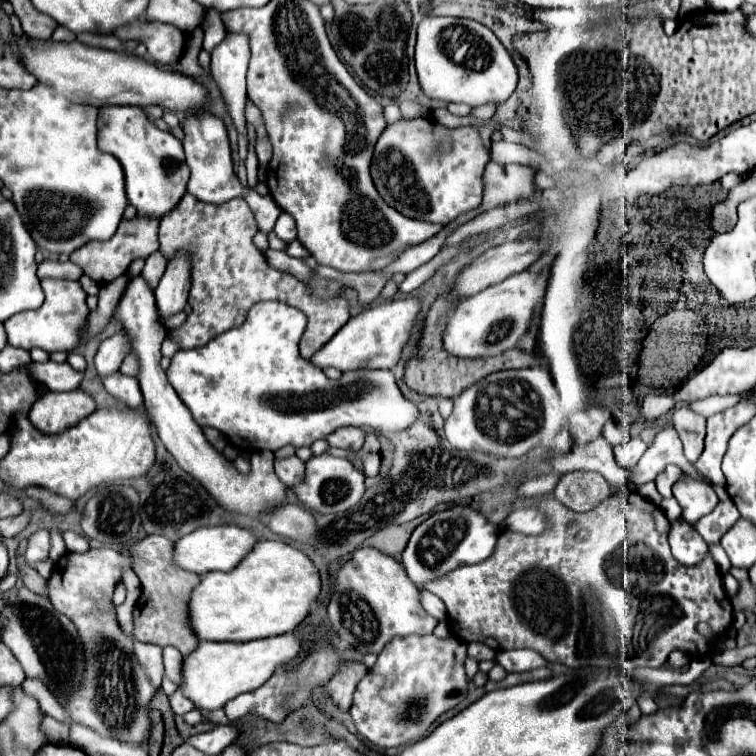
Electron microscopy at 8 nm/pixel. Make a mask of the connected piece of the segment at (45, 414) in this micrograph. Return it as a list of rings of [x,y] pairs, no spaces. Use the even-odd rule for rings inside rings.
[[[48,391],[40,397],[30,413],[30,423],[42,433],[62,433],[68,427],[78,425],[90,413],[94,413],[96,403],[88,393],[82,391],[66,391],[66,393],[52,393]]]

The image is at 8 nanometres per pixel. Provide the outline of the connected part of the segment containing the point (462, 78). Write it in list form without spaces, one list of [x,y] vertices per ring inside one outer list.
[[[428,15],[418,25],[416,71],[422,91],[430,99],[448,103],[466,103],[472,107],[484,103],[502,103],[516,89],[518,69],[500,39],[474,19]]]

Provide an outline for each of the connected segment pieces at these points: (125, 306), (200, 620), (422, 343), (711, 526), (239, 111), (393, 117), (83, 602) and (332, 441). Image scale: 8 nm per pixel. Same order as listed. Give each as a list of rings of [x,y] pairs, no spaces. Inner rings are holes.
[[[142,275],[132,277],[128,281],[122,293],[122,299],[116,305],[114,319],[122,325],[122,331],[126,331],[130,339],[130,353],[138,357],[138,383],[144,395],[144,405],[148,409],[150,423],[156,427],[160,441],[174,455],[178,465],[194,479],[198,479],[214,495],[218,505],[230,511],[258,517],[258,513],[264,511],[266,507],[284,505],[286,487],[280,483],[280,479],[274,473],[274,453],[272,451],[254,453],[250,461],[252,471],[248,475],[238,473],[222,453],[218,453],[212,445],[208,445],[202,429],[192,419],[188,407],[180,401],[176,391],[170,387],[166,373],[160,367],[160,359],[162,359],[160,345],[166,337],[166,327],[158,315],[158,305],[154,303],[154,289],[148,285],[148,281]]]
[[[258,541],[232,571],[210,571],[206,575],[200,575],[200,583],[194,587],[188,601],[188,627],[194,629],[194,635],[200,641],[252,641],[290,633],[304,621],[318,593],[318,569],[302,551],[284,541]]]
[[[442,293],[436,303],[432,305],[432,309],[428,311],[428,317],[424,321],[424,329],[422,329],[422,337],[414,349],[414,355],[410,357],[410,361],[404,367],[404,383],[426,397],[448,397],[448,399],[456,399],[464,389],[468,389],[470,385],[474,385],[478,379],[494,373],[494,371],[502,371],[502,369],[522,369],[522,367],[532,367],[532,365],[540,365],[542,357],[538,355],[528,355],[520,349],[512,349],[506,351],[502,355],[496,357],[486,357],[486,359],[458,359],[448,355],[442,349],[442,329],[448,321],[448,315],[452,311],[452,303],[450,299]]]
[[[726,499],[726,501],[720,501],[716,505],[716,509],[702,517],[698,523],[694,523],[694,529],[702,535],[702,539],[710,545],[718,545],[722,535],[740,519],[740,513],[738,509],[734,507],[732,499]]]
[[[230,33],[212,51],[210,73],[218,83],[224,101],[238,131],[246,133],[246,69],[250,61],[250,39],[242,33]]]
[[[392,101],[390,105],[384,107],[384,119],[386,119],[388,125],[394,125],[396,121],[402,121],[404,119],[404,115],[400,113],[400,107],[398,107],[396,101]]]
[[[110,547],[90,549],[86,553],[66,553],[56,561],[50,579],[46,581],[46,595],[54,609],[74,621],[84,647],[82,683],[78,691],[62,703],[70,721],[86,725],[102,737],[144,745],[148,743],[152,729],[150,701],[164,679],[162,647],[140,643],[134,635],[124,633],[116,621],[112,593],[120,579],[122,565],[128,565],[128,561]]]
[[[340,427],[338,431],[330,433],[326,437],[330,447],[340,447],[340,449],[350,449],[350,451],[360,451],[364,443],[364,431],[358,427]]]

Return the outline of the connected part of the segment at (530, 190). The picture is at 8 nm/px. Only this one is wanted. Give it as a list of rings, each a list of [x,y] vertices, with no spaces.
[[[490,161],[484,171],[484,197],[478,207],[478,215],[494,207],[504,207],[530,199],[538,187],[534,185],[534,173],[524,165],[498,165]]]

